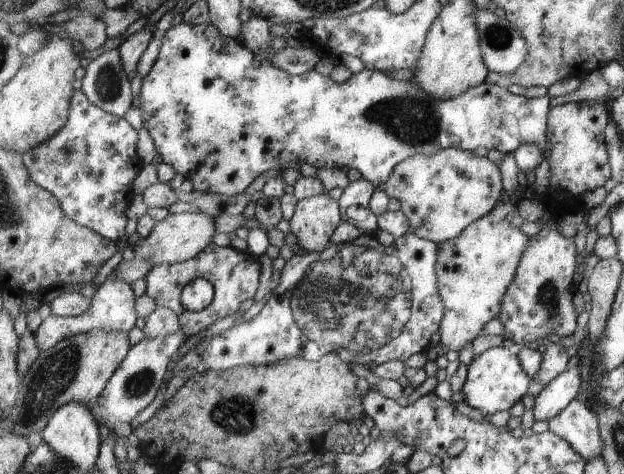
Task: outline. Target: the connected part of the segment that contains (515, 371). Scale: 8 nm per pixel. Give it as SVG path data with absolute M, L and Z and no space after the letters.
M500 346L487 349L483 354L475 356L468 366L468 379L462 390L464 400L469 406L480 410L483 416L509 410L529 392L531 379L522 367L516 348L505 349Z

